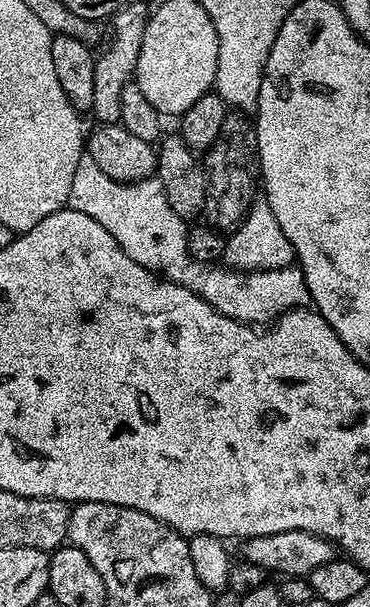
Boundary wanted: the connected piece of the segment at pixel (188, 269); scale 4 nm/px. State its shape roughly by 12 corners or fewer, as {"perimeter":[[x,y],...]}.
{"perimeter":[[85,154],[67,204],[133,262],[259,326],[308,303],[298,266],[194,260],[158,178]]}

